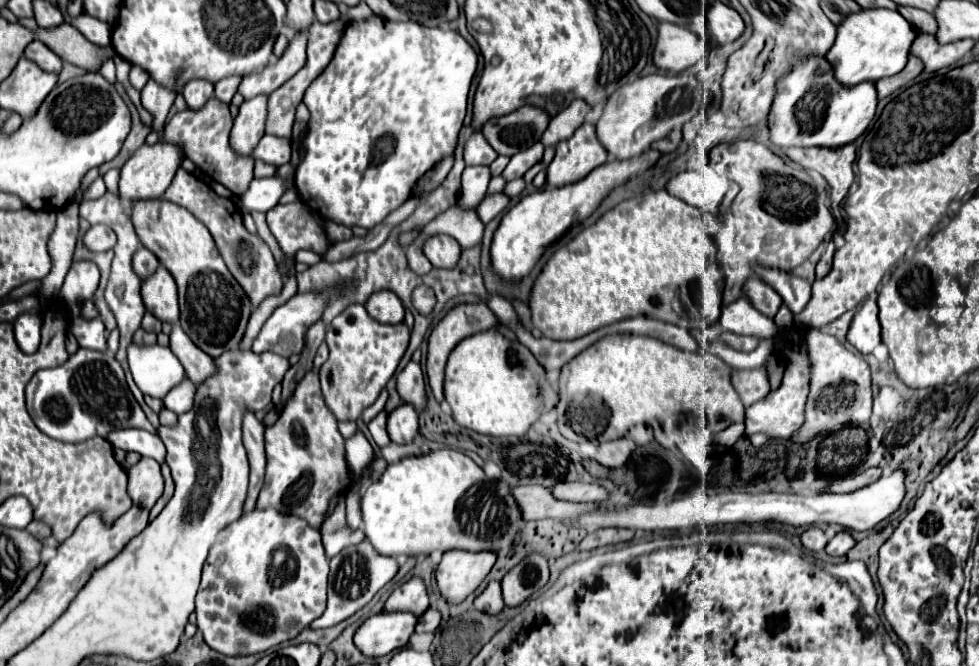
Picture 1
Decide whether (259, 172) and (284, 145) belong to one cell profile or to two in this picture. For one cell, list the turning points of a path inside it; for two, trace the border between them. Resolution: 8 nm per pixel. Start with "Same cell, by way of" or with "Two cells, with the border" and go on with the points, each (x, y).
Two cells, with the border (254, 160), (261, 159), (266, 163), (275, 165), (279, 170)

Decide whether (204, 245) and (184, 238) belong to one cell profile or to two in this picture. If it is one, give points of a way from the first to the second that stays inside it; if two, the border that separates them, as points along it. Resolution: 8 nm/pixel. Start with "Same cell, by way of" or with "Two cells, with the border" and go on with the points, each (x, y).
Same cell, by way of (194, 245)

